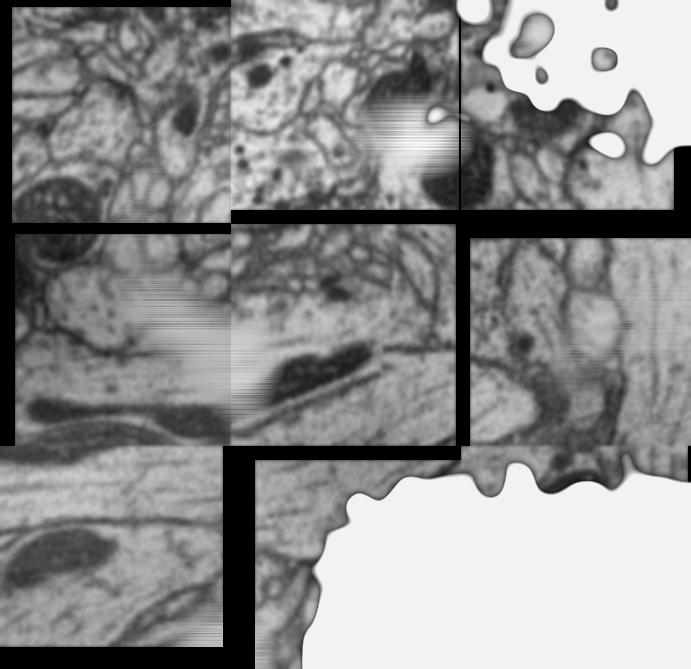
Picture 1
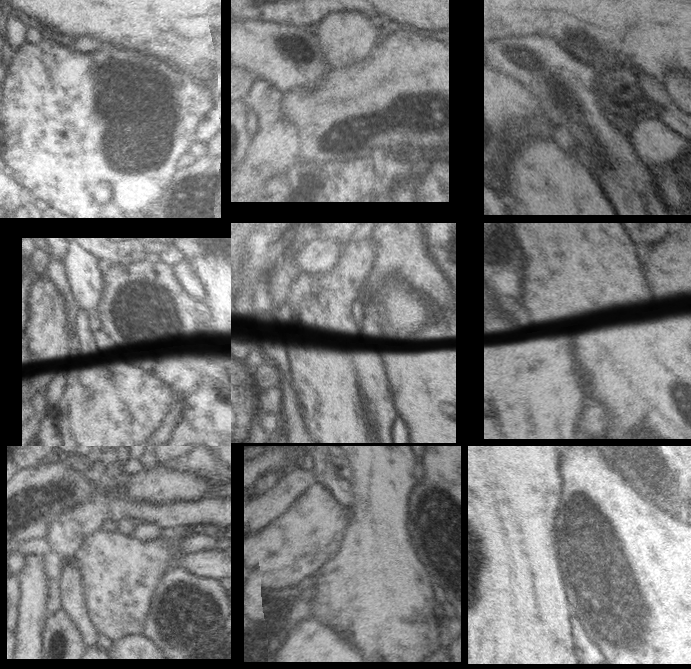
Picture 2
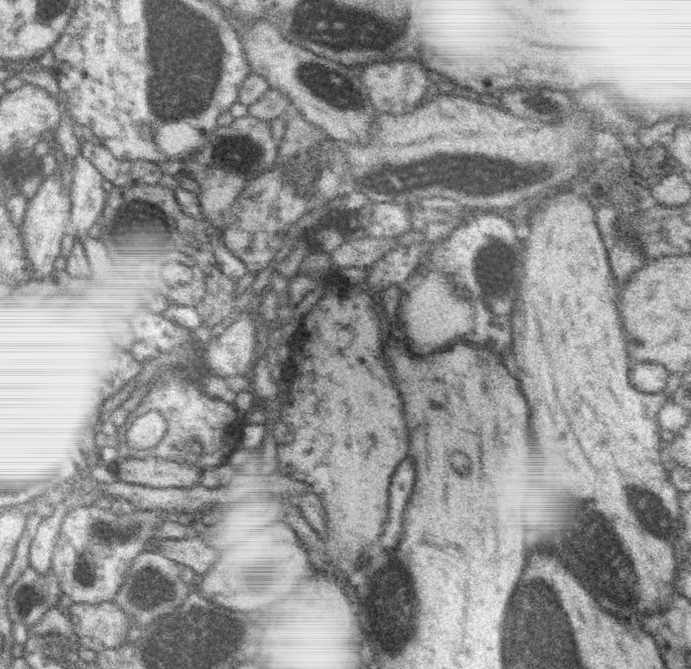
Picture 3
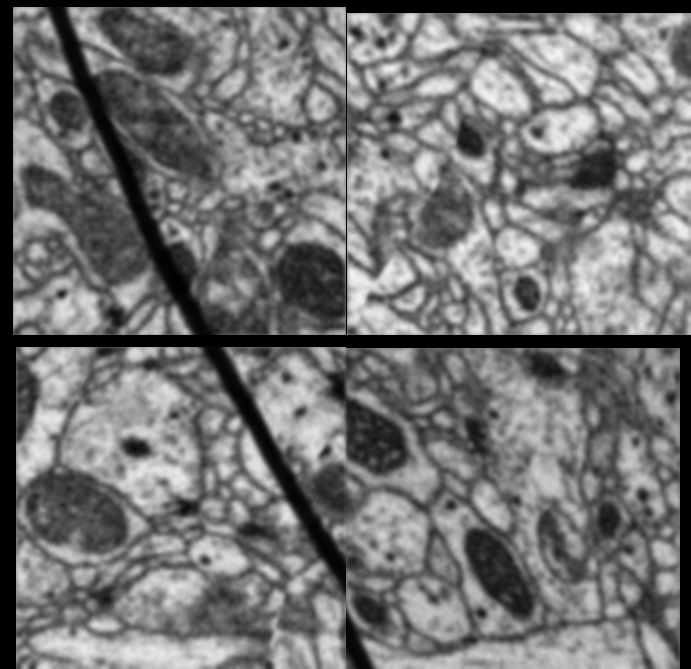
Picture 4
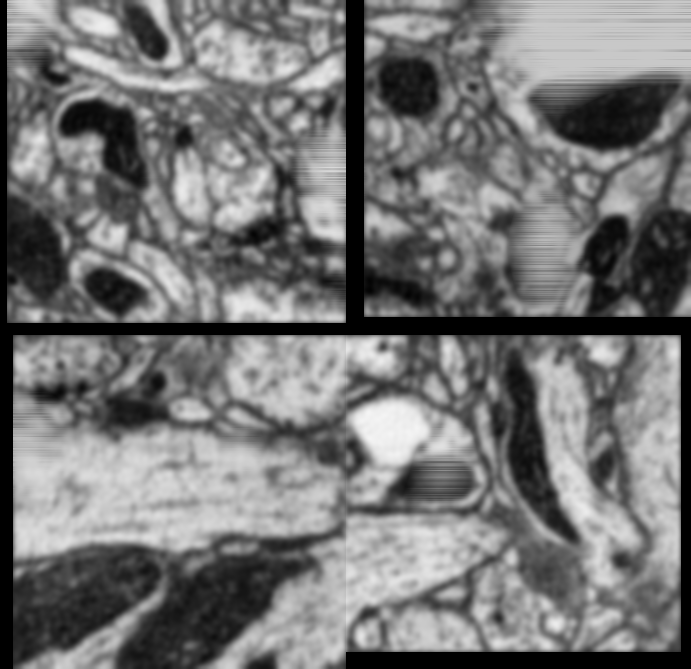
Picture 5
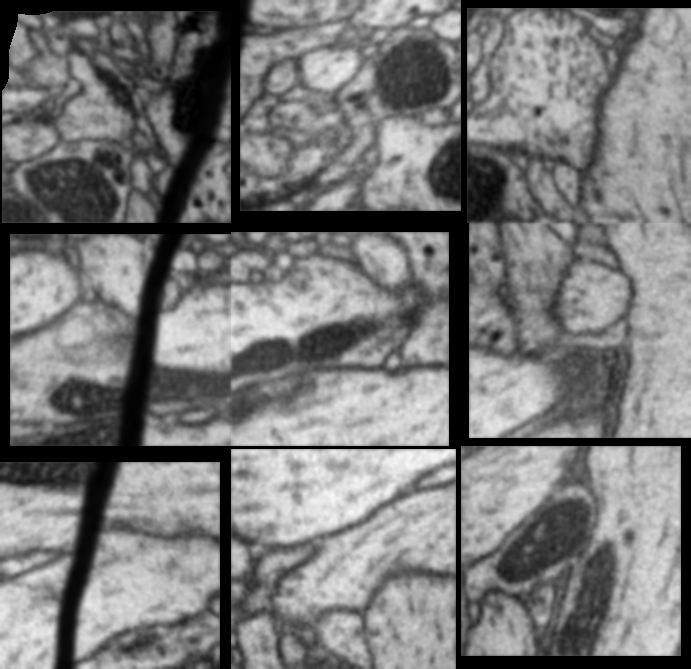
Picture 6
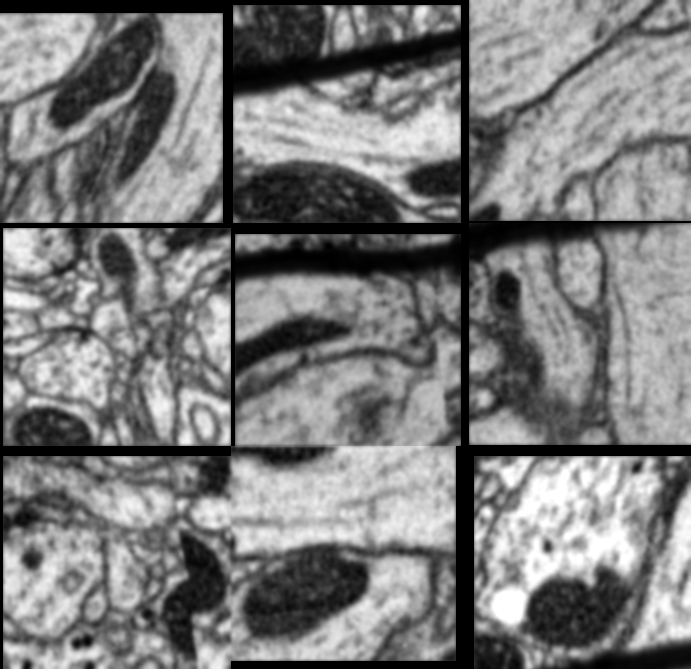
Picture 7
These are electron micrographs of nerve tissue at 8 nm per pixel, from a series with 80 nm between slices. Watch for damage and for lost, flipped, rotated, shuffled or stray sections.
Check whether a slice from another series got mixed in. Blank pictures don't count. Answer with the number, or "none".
4

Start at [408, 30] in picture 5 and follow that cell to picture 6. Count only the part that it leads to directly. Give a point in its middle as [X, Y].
[453, 26]

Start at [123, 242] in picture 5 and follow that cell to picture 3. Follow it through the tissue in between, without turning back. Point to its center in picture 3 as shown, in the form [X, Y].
[194, 551]

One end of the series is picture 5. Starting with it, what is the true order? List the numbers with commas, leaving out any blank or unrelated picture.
5, 3, 2, 7, 1, 6

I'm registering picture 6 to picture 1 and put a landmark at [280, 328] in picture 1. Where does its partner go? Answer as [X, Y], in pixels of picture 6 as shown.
[248, 311]

